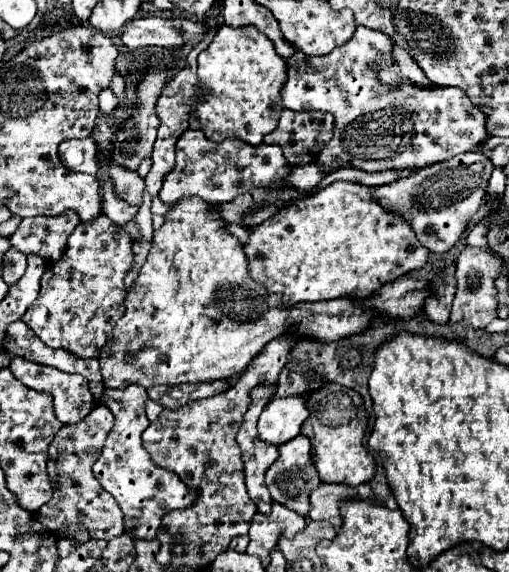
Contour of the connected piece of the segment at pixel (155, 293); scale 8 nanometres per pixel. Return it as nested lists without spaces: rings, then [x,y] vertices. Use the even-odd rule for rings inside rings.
[[[182,199],[168,213],[160,229],[154,231],[152,249],[142,265],[134,285],[130,287],[124,305],[126,313],[116,323],[110,343],[102,349],[100,371],[106,389],[122,389],[140,385],[144,389],[156,385],[182,385],[182,383],[208,383],[216,379],[236,379],[248,363],[262,351],[262,347],[280,337],[286,329],[296,329],[304,337],[320,341],[338,341],[346,335],[360,333],[370,325],[374,315],[390,315],[410,319],[428,297],[428,281],[398,277],[392,283],[382,285],[368,301],[352,303],[348,297],[322,301],[322,303],[300,303],[286,309],[280,295],[268,295],[262,285],[250,279],[246,255],[242,243],[224,231],[226,223],[218,217],[216,209],[202,199]]]

